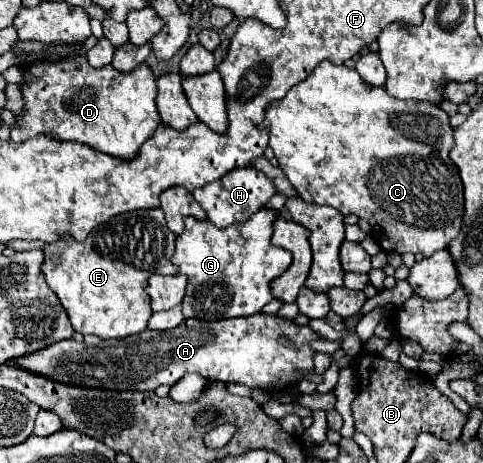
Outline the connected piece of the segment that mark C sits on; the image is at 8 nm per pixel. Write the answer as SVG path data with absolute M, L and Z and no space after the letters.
M323 61L313 69L313 73L305 81L301 81L293 89L289 89L289 93L283 99L271 101L267 105L261 127L269 129L269 147L273 149L273 153L279 161L279 167L287 175L289 183L293 185L293 189L297 189L297 195L307 203L331 205L341 215L357 215L359 219L369 221L369 225L373 229L373 239L379 243L379 247L383 251L387 251L387 253L393 251L399 255L421 253L421 255L429 257L435 251L447 249L447 245L459 235L461 219L463 219L463 211L465 211L463 209L463 183L461 183L457 165L449 157L449 151L453 147L453 129L449 125L449 115L445 111L441 111L439 107L423 103L423 101L399 101L395 97L389 97L389 93L383 87L365 85L355 69L347 69L345 65L337 67L331 61Z

